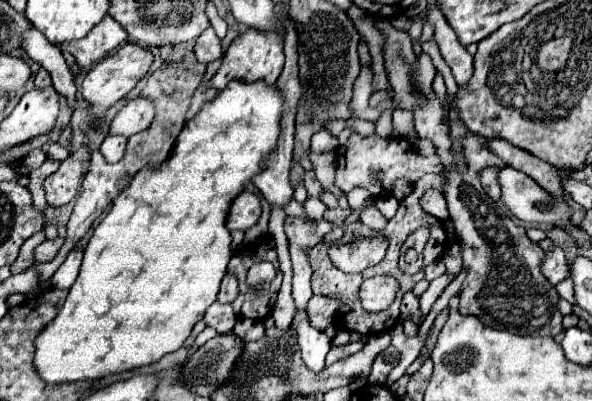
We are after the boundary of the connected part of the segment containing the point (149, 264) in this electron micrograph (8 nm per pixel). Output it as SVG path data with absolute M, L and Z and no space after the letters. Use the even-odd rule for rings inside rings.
M233 79L229 82L225 91L221 91L211 103L207 103L201 113L189 121L183 131L179 133L175 147L171 149L171 155L157 167L157 169L141 169L133 181L129 183L129 187L113 201L111 211L105 215L105 219L95 227L85 251L83 251L83 265L79 271L79 277L75 279L75 283L69 289L69 295L63 303L63 307L59 309L59 313L55 315L55 319L51 323L47 323L41 333L35 339L35 355L33 355L33 365L37 369L37 375L41 377L41 381L49 383L49 385L61 385L61 383L79 383L79 381L99 381L105 379L109 375L117 375L123 371L131 371L131 369L139 369L151 363L157 363L163 355L173 353L177 349L183 347L185 339L191 335L193 325L203 319L207 307L211 303L215 303L217 293L219 293L219 283L227 273L227 263L231 259L231 235L225 227L225 219L229 213L229 205L231 201L243 191L245 183L251 181L251 177L255 177L261 171L261 165L265 161L265 157L271 153L271 149L277 143L279 137L279 117L281 117L281 93L277 93L275 85L265 85L263 81L257 83L246 83Z

